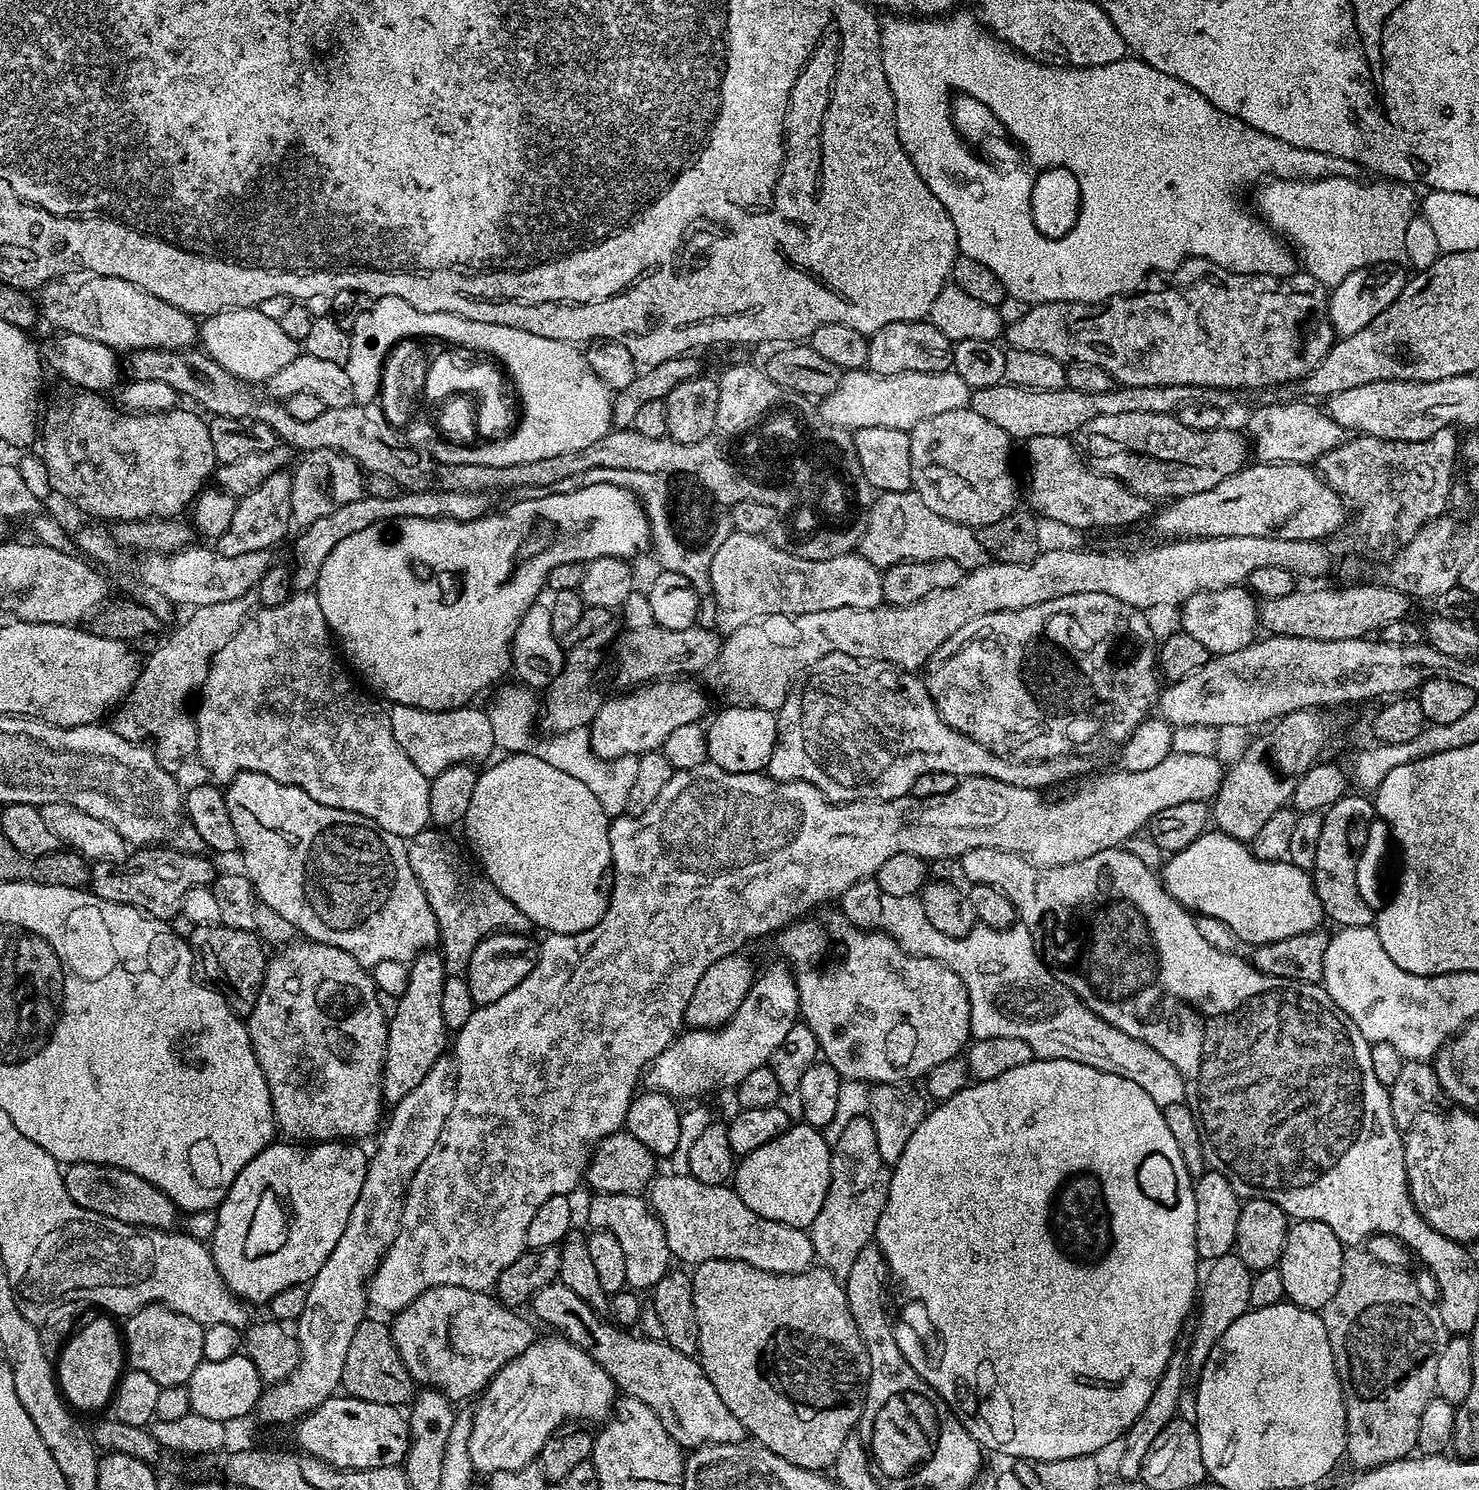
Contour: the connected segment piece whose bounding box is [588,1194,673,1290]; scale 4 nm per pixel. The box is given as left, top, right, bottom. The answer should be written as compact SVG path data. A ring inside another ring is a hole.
M596 1194L588 1204L588 1220L593 1229L609 1232L618 1238L626 1253L626 1285L632 1290L651 1290L670 1270L668 1260L673 1259L666 1242L666 1230L654 1215L649 1201L637 1194ZM644 1199L644 1200L643 1200Z

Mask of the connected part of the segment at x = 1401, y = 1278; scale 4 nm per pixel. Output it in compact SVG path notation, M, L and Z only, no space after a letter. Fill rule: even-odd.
M1352 1246L1345 1251L1342 1282L1338 1282L1338 1291L1322 1310L1326 1338L1330 1338L1330 1350L1334 1354L1346 1406L1346 1460L1356 1470L1377 1468L1416 1452L1418 1422L1422 1419L1422 1410L1426 1410L1426 1402L1434 1399L1438 1354L1446 1339L1439 1307L1420 1293L1411 1274L1383 1264L1364 1250Z

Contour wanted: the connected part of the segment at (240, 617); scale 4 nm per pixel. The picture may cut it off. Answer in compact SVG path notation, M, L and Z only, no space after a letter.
M244 597L242 599L231 599L227 602L220 603L211 603L207 606L202 606L193 609L190 612L190 616L182 623L166 640L165 638L159 643L158 648L152 654L150 654L143 663L141 667L141 672L139 678L136 679L134 687L132 687L131 691L128 692L128 695L125 696L124 700L122 700L117 707L117 710L113 713L113 716L110 720L110 726L114 729L115 733L118 734L119 737L126 738L127 741L132 743L145 743L151 742L154 743L156 760L157 762L168 771L175 771L176 767L178 767L186 758L192 757L197 753L197 724L195 713L192 709L192 703L194 697L197 695L199 688L204 684L206 674L209 673L209 666L212 664L213 657L216 656L218 650L222 648L234 636L237 630L241 627L244 621L248 618L252 606L249 606L249 599Z

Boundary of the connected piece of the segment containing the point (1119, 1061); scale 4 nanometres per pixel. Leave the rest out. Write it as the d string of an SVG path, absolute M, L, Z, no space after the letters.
M883 895L881 902L880 928L899 948L915 956L934 958L962 978L970 998L970 1030L975 1039L1022 1038L1037 1057L1082 1062L1130 1078L1161 1106L1185 1103L1182 1074L1178 1074L1176 1067L1166 1062L1158 1050L1150 1050L1146 1042L1138 1042L1138 1038L1130 1038L1098 1018L1062 982L1055 980L1040 959L1030 930L1023 924L991 928L977 923L962 938L950 938L930 926L919 895L906 898Z

